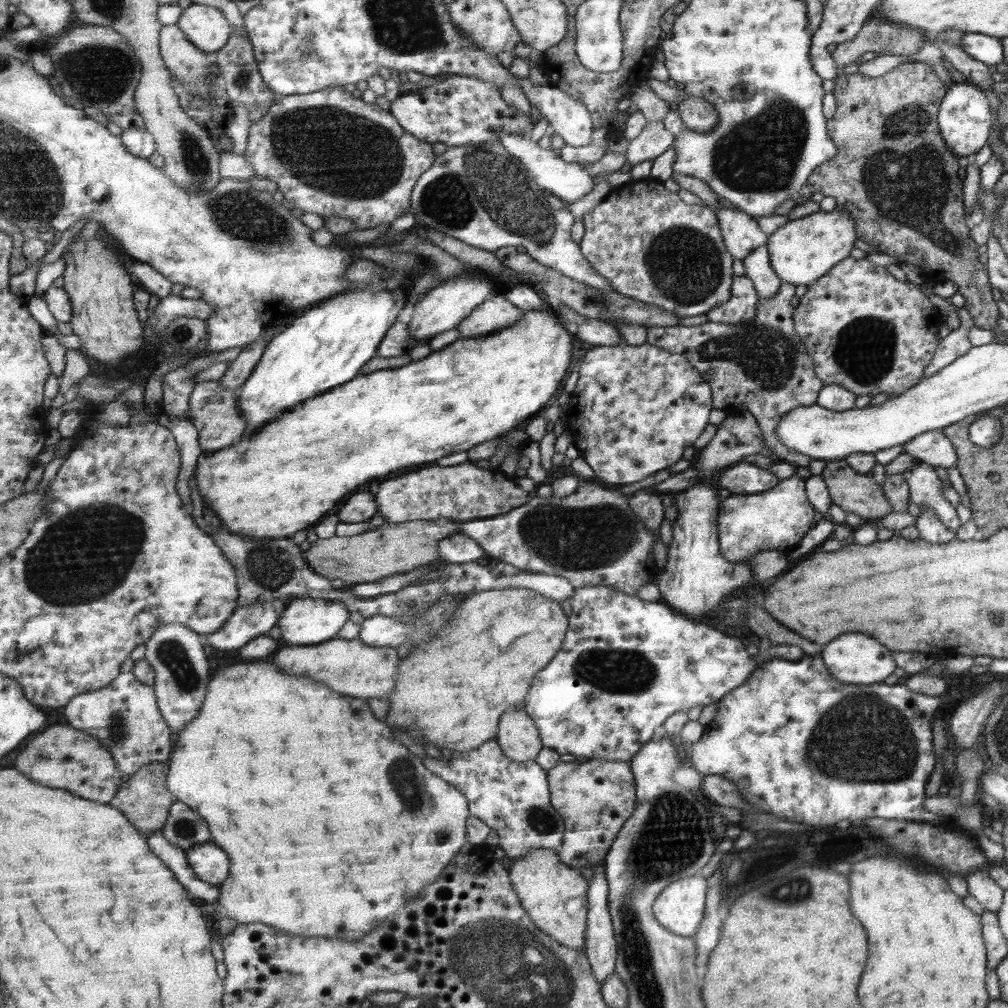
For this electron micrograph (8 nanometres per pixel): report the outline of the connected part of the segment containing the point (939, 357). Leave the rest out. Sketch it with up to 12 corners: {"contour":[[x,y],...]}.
{"contour":[[956,308],[960,326],[939,342],[925,367],[927,378],[972,348],[973,320]]}

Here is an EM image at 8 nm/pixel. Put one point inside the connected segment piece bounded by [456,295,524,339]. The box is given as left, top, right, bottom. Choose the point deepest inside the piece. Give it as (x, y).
(494, 314)

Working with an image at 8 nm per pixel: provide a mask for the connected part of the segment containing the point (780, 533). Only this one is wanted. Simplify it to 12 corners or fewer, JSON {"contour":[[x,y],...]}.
{"contour":[[794,474],[757,494],[722,494],[719,554],[787,553],[813,507]]}

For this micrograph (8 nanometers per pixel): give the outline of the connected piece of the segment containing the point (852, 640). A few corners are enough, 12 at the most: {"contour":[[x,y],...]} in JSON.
{"contour":[[840,634],[819,656],[843,684],[881,683],[895,660],[865,634]]}

